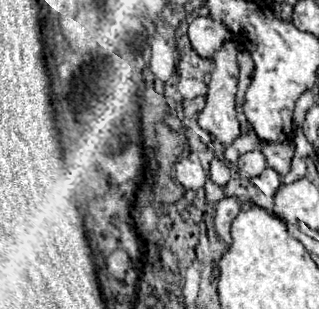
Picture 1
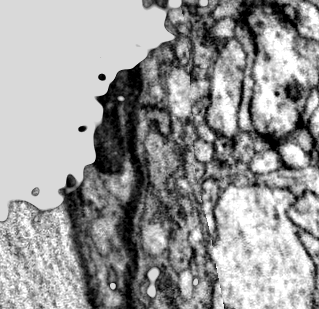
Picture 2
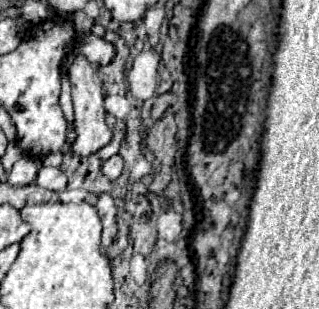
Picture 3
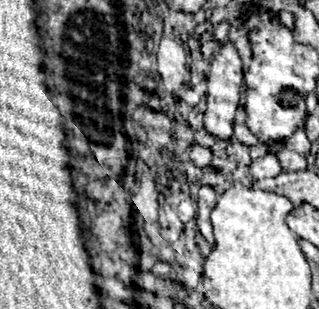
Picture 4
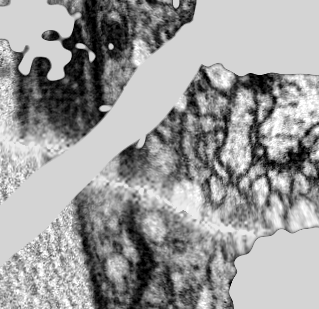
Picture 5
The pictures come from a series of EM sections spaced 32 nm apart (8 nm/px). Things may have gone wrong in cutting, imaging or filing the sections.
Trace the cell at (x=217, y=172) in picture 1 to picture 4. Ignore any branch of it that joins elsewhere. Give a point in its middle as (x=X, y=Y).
(x=201, y=158)

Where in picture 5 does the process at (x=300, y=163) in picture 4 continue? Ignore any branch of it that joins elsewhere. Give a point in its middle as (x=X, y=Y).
(x=280, y=176)

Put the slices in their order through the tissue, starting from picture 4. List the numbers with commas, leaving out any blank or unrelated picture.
4, 2, 3, 1, 5

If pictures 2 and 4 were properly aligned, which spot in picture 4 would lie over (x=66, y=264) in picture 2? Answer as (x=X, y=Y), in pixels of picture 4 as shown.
(x=70, y=258)

